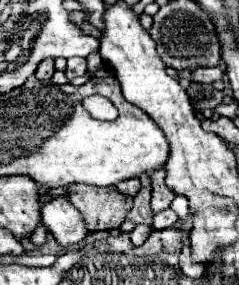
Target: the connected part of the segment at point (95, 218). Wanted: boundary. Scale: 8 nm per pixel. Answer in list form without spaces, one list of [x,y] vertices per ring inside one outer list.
[[[80,182],[68,186],[66,198],[80,210],[90,232],[118,228],[132,208],[132,198],[120,194],[116,188],[100,188]]]

